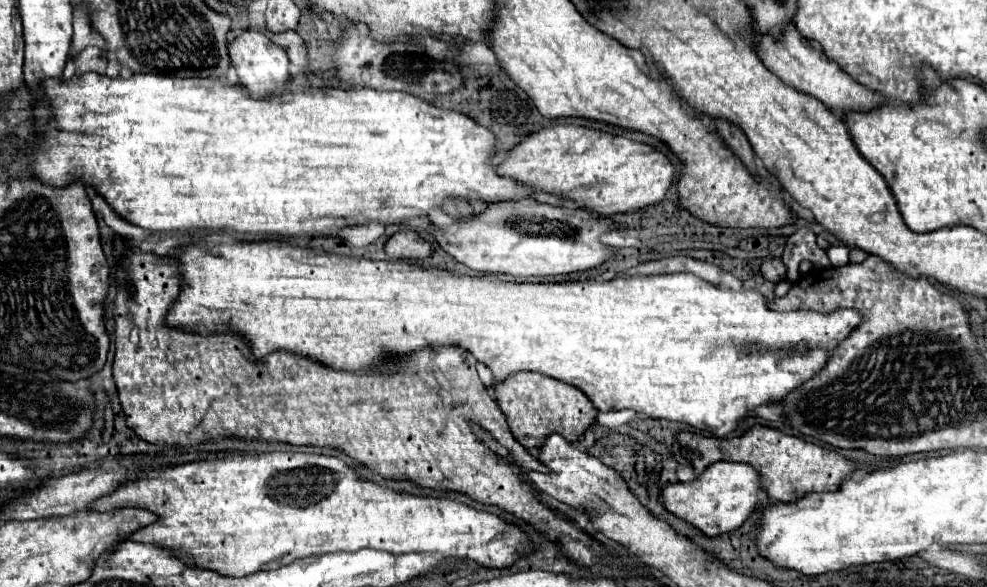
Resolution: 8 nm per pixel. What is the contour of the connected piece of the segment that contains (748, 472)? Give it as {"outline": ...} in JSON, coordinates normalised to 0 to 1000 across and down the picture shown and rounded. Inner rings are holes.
{"outline":[[[724,787],[702,821],[674,828],[668,848],[680,876],[696,886],[716,913],[728,913],[747,903],[759,882],[759,876],[765,869],[769,838],[771,818],[763,797],[745,787]]]}

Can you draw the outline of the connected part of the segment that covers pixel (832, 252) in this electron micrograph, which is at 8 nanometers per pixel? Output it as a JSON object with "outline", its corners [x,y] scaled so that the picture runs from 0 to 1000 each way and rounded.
{"outline":[[[842,419],[838,426],[838,436],[844,453],[854,453],[860,446],[860,422],[858,419]]]}

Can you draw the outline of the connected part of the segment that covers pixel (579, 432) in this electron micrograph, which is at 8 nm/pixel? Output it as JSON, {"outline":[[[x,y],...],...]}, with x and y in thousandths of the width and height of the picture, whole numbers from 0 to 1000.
{"outline":[[[524,634],[512,651],[504,651],[499,671],[506,695],[514,709],[520,743],[534,767],[548,763],[548,753],[552,753],[556,739],[568,739],[574,753],[583,756],[605,712],[603,692],[587,661],[544,634]]]}

